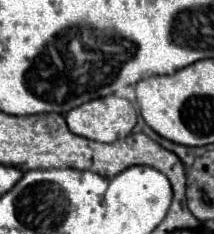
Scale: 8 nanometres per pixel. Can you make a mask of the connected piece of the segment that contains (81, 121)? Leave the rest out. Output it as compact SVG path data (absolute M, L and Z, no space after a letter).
M116 95L88 101L66 115L66 123L72 133L100 143L114 143L128 137L136 119L134 105Z

